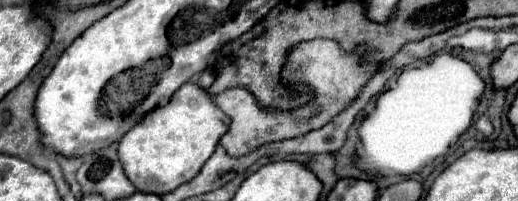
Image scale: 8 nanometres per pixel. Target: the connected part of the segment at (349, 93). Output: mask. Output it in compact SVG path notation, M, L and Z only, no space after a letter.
M309 40L301 42L293 48L289 56L289 64L280 73L280 82L284 88L298 86L299 84L311 84L315 90L313 102L307 106L301 106L293 112L267 112L257 106L257 100L245 90L245 88L229 88L217 96L213 96L213 102L231 118L227 134L223 134L223 140L219 142L227 154L233 158L241 158L259 146L267 142L279 142L285 138L295 138L301 134L307 134L311 130L317 130L319 126L325 126L331 118L335 118L361 90L361 86L379 70L379 66L359 66L359 54L363 50L355 50L351 54L341 52L337 42L333 40Z

